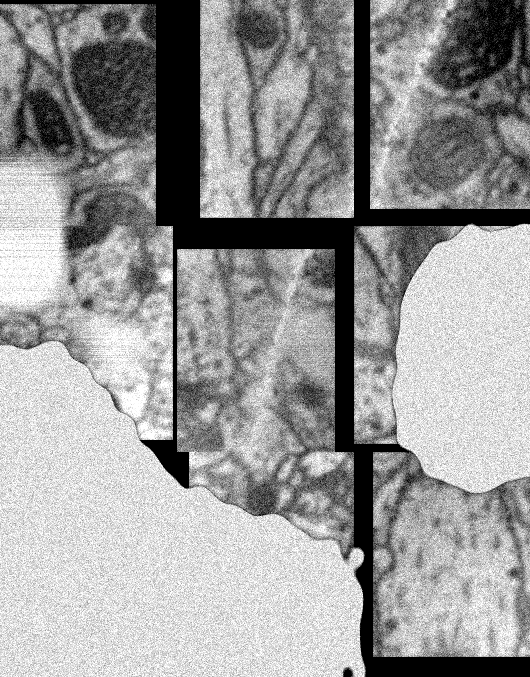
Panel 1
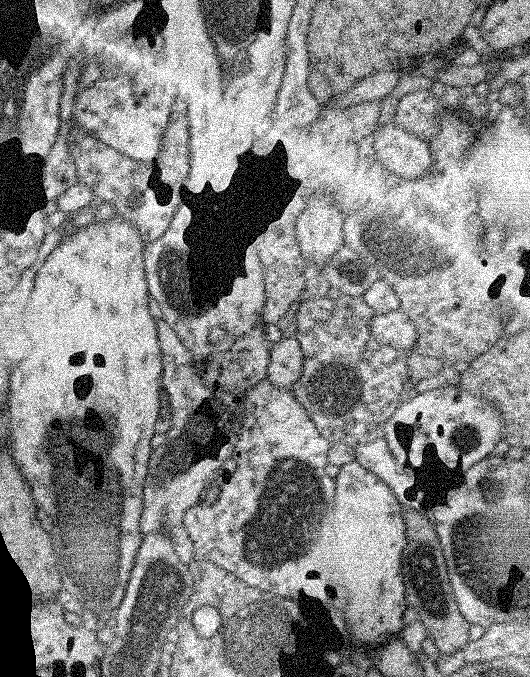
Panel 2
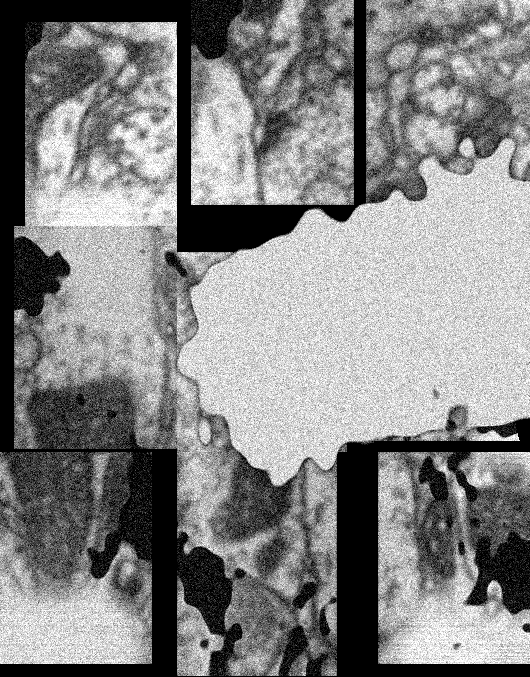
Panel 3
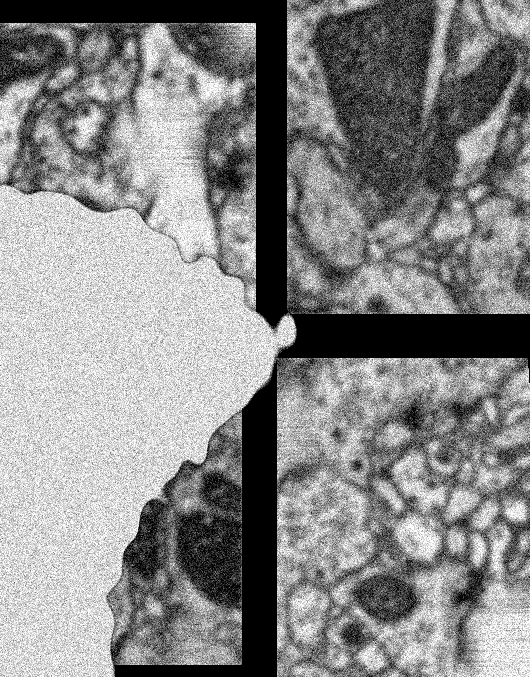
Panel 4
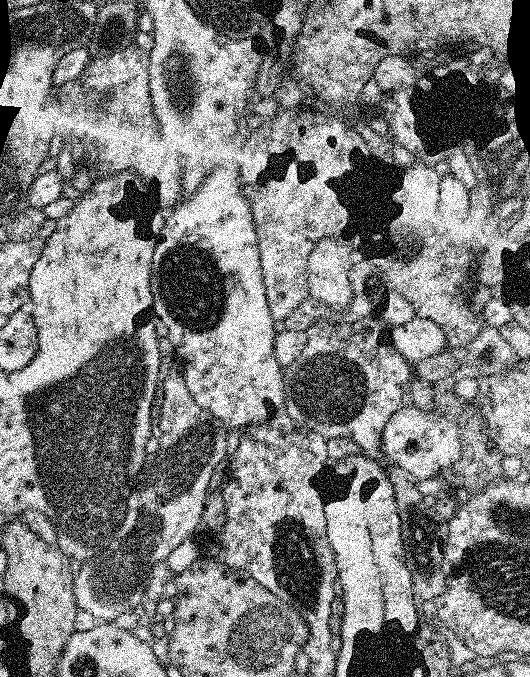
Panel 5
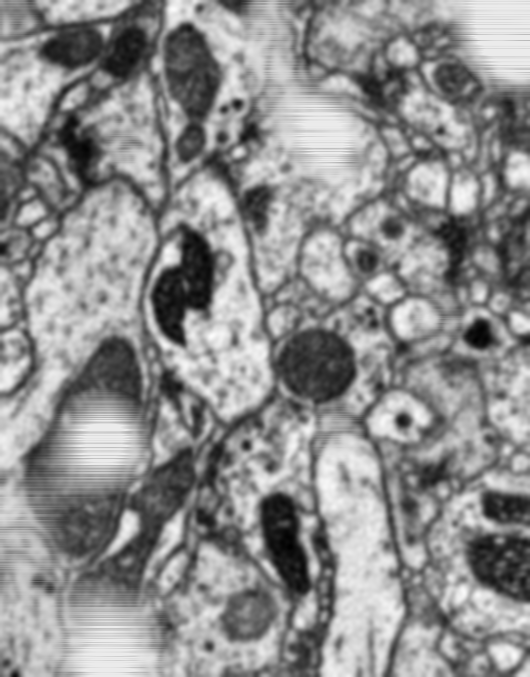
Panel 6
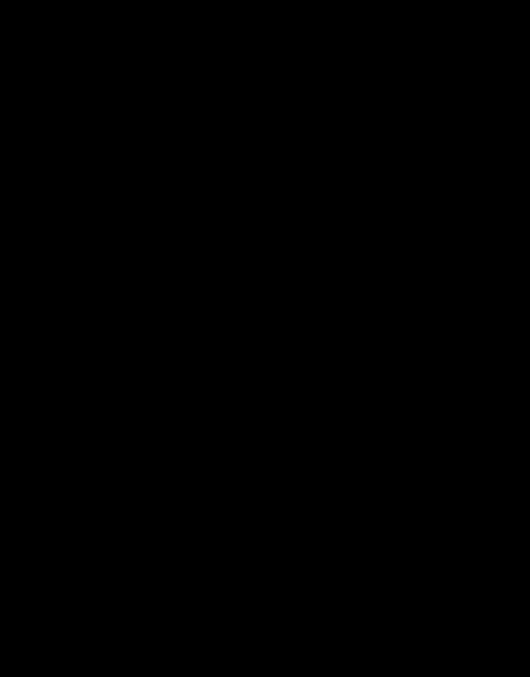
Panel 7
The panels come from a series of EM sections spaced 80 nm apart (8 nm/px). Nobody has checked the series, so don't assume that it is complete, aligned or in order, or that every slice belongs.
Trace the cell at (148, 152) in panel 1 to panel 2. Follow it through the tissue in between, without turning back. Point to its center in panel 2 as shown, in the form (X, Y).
(525, 640)

